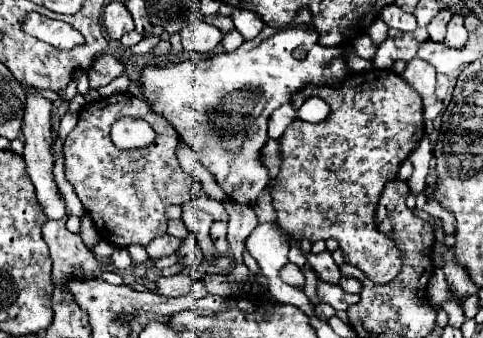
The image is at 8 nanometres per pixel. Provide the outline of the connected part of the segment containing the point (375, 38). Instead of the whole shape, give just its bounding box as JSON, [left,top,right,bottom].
[366,18,389,45]

